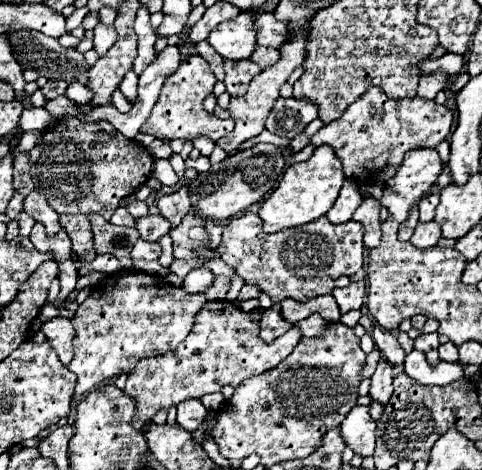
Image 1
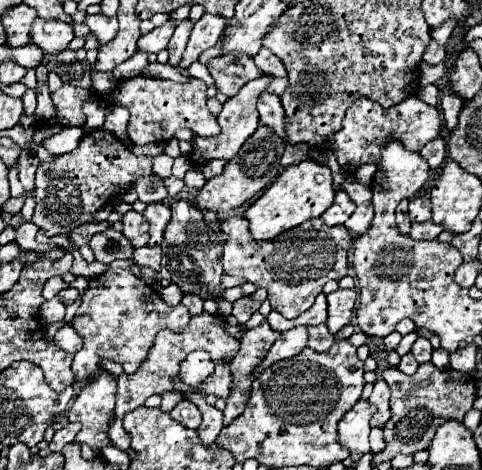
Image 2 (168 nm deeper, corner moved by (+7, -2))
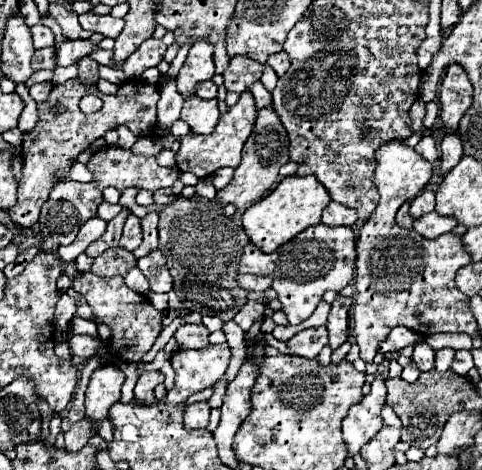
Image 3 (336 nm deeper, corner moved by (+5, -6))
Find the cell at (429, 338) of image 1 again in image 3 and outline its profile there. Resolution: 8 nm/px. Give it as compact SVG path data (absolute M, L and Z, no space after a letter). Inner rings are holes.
M420 342L418 346L414 346L412 360L418 364L420 372L428 372L434 368L434 350L426 342Z

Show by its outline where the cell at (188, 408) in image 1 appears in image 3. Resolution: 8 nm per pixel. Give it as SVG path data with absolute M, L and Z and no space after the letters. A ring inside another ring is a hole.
M196 402L196 404L186 406L184 426L188 430L192 430L192 428L206 428L208 426L208 418L210 418L208 402Z

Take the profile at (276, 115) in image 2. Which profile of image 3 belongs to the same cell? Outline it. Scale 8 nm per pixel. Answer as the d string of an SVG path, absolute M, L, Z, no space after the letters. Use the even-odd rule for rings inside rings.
M254 82L254 86L250 86L248 92L256 98L256 108L262 108L262 106L270 106L272 104L270 92L260 82Z

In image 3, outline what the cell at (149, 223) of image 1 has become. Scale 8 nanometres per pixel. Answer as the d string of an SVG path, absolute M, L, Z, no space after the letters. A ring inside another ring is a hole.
M130 214L128 220L126 220L126 224L124 224L124 232L122 232L122 238L120 238L118 246L126 248L126 250L134 250L134 248L140 246L140 242L142 242L140 218L134 216L134 214Z

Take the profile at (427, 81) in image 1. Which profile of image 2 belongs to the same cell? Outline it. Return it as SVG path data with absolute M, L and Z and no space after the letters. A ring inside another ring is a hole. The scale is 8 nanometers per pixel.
M434 42L430 44L428 52L424 52L424 60L426 60L428 64L442 64L442 62L444 62L444 58L446 58L446 52L444 52L444 48L436 46Z

